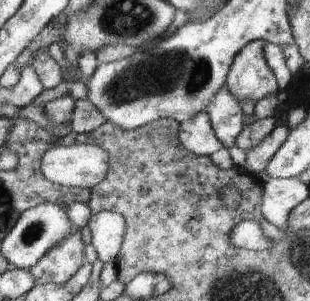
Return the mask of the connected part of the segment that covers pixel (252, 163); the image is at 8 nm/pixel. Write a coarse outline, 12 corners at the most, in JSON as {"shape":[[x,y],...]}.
{"shape":[[277,126],[260,145],[246,153],[245,170],[267,171],[286,142],[290,129]]}

